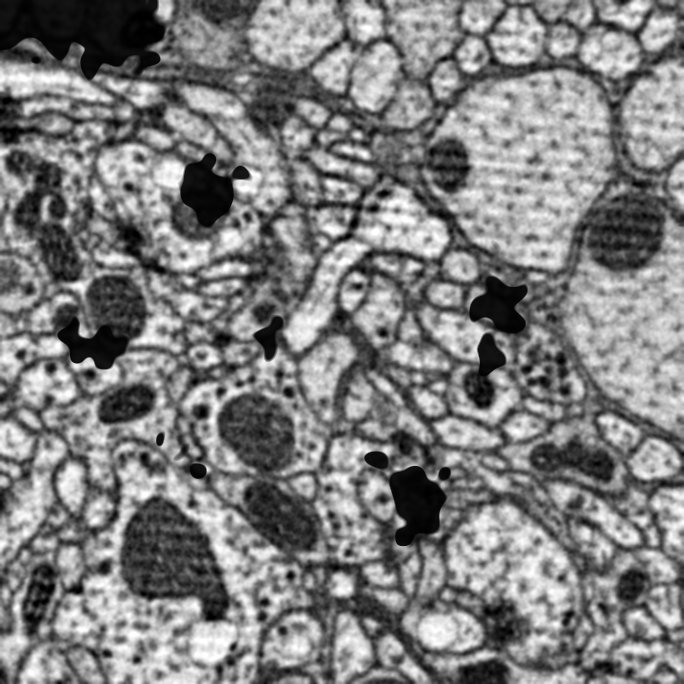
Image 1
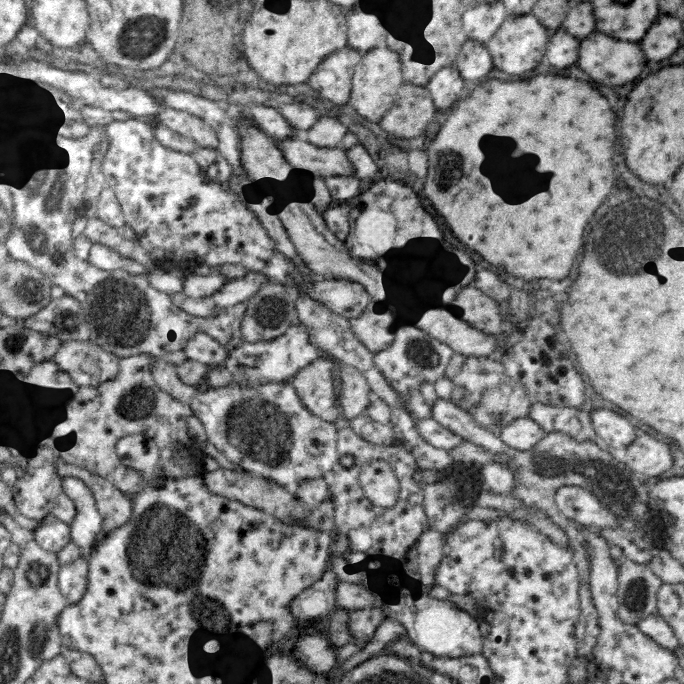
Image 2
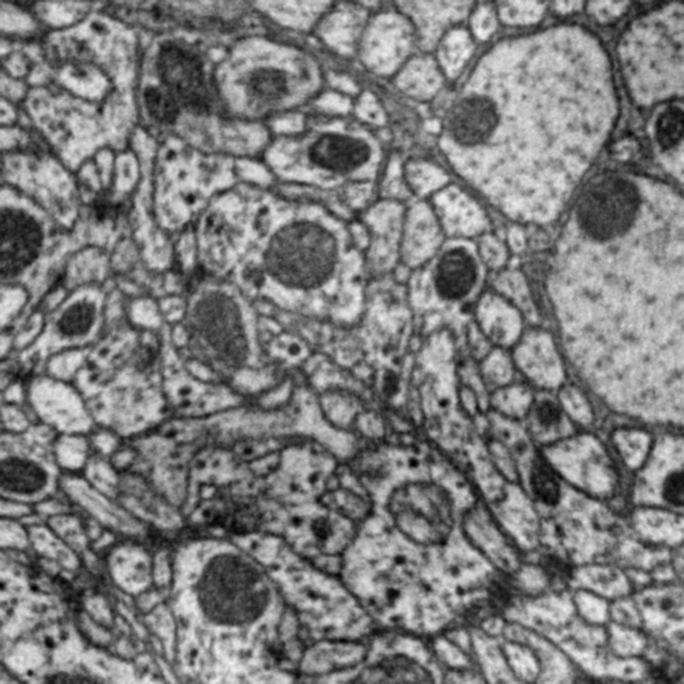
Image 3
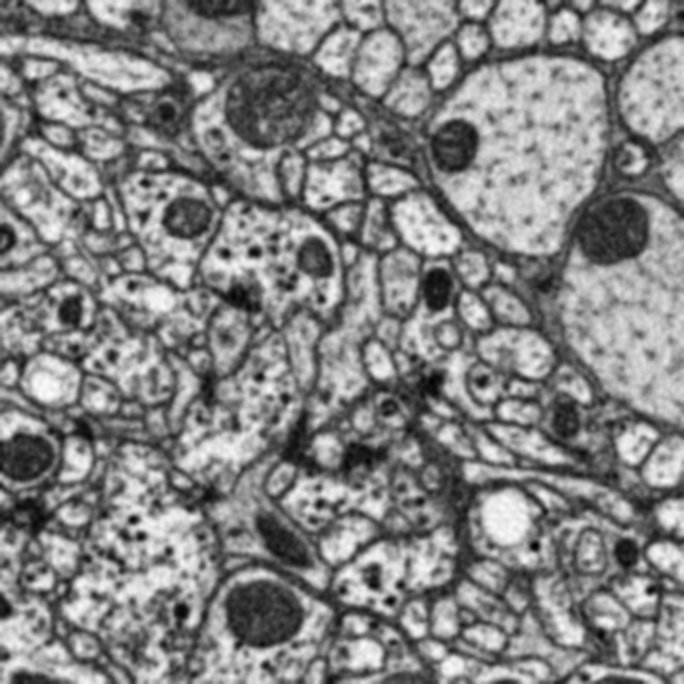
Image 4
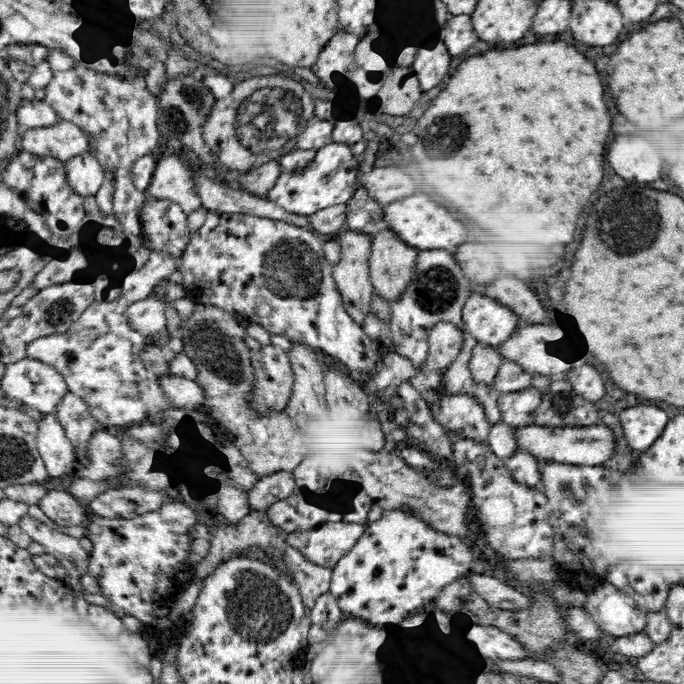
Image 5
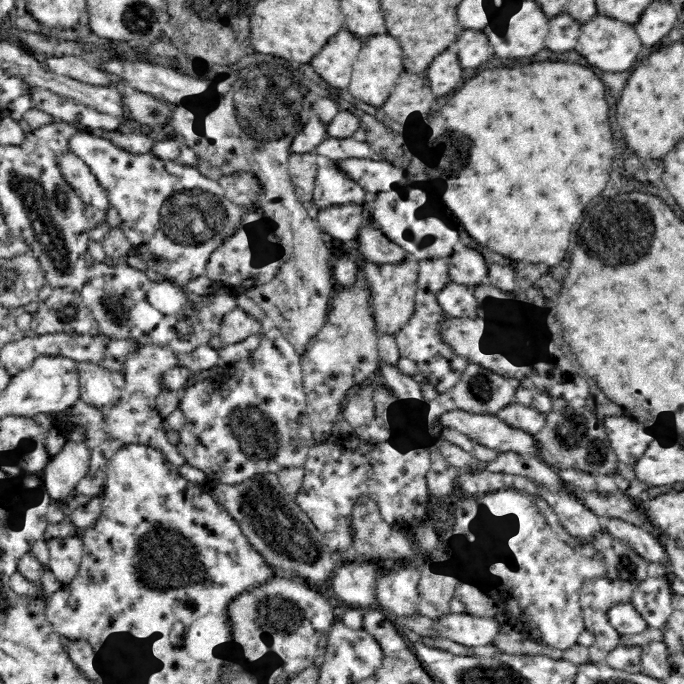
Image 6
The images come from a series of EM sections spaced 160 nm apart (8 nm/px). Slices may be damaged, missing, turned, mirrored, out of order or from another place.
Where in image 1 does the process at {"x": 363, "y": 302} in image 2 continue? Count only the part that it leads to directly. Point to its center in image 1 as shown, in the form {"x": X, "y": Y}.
{"x": 354, "y": 288}

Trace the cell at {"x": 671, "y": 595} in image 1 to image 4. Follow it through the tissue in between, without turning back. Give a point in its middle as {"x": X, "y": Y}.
{"x": 641, "y": 594}

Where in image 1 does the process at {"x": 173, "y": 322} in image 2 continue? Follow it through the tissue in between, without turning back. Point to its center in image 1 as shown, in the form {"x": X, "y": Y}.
{"x": 46, "y": 177}

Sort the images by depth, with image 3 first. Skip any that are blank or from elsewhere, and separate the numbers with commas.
3, 5, 4, 6, 1, 2

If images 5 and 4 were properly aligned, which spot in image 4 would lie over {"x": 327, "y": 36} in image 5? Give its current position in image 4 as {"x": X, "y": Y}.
{"x": 326, "y": 21}

